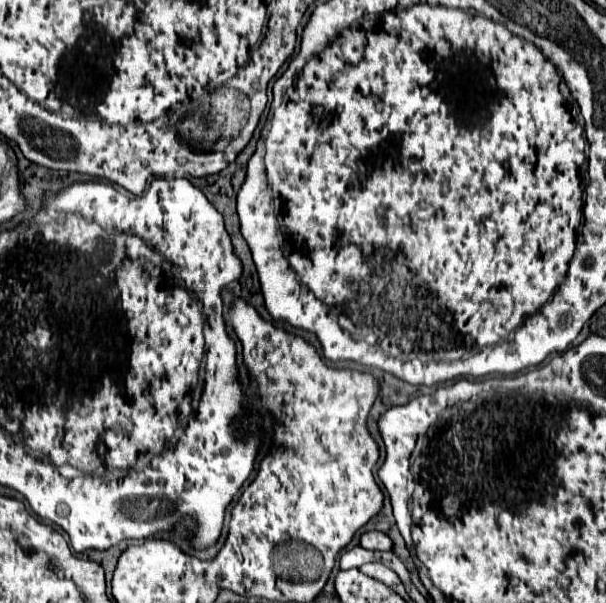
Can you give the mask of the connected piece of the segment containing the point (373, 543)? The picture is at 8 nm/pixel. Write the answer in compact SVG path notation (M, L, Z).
M365 532L361 536L361 546L367 550L393 550L393 540L383 532Z

